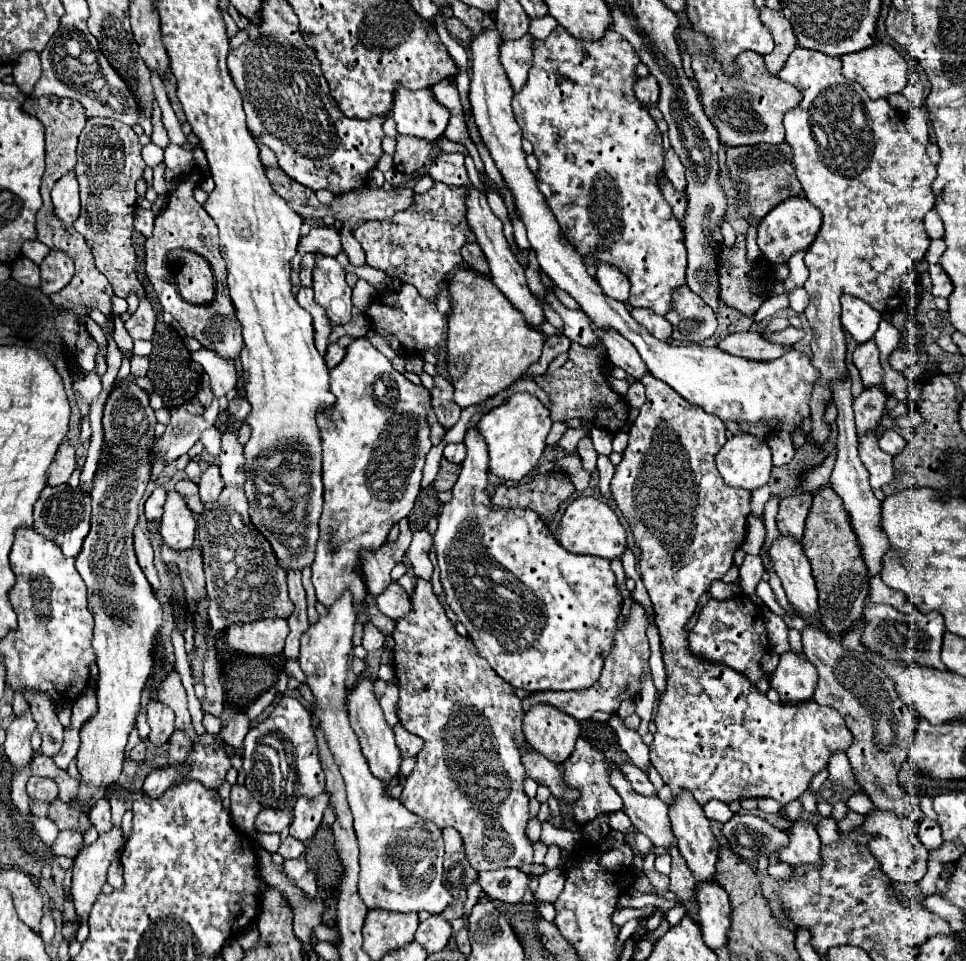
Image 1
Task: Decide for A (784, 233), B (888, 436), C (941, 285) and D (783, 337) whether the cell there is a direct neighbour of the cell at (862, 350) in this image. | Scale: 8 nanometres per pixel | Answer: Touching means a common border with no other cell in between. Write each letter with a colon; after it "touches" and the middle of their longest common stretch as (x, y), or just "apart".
A: apart
B: apart
C: apart
D: apart

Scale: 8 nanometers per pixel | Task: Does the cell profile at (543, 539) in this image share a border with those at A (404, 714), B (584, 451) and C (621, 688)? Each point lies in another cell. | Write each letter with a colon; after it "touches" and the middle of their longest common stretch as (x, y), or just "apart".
A: touches (488, 664)
B: apart
C: touches (588, 686)

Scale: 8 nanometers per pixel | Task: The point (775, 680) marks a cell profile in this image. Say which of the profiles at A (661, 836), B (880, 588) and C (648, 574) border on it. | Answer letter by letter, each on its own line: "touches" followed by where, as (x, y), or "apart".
A: apart
B: apart
C: touches (796, 702)

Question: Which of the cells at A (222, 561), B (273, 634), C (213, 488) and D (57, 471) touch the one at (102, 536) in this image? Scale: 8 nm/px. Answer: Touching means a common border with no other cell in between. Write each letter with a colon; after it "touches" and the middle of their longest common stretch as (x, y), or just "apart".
A: apart
B: apart
C: apart
D: apart

